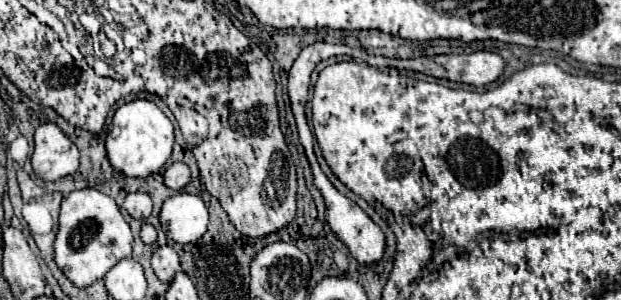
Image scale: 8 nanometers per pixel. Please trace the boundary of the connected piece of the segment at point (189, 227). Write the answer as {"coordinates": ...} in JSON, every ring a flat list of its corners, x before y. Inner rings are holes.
{"coordinates":[[175,194,163,202,161,214,163,232,179,244,191,244,207,232,209,212,205,202,195,194]]}

